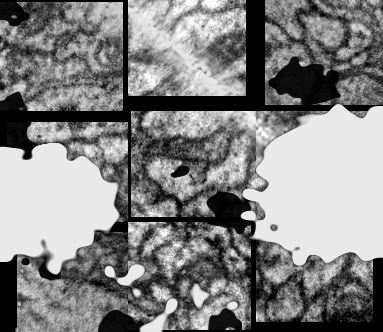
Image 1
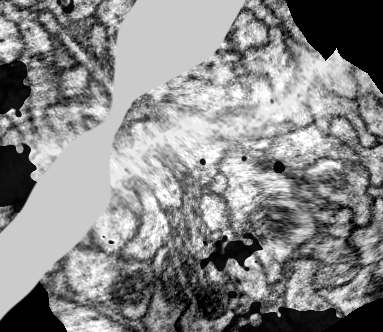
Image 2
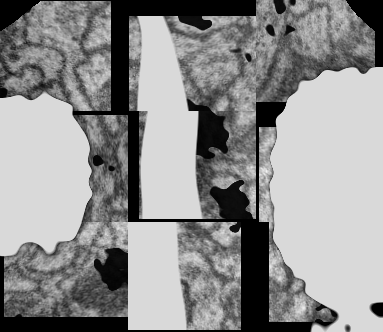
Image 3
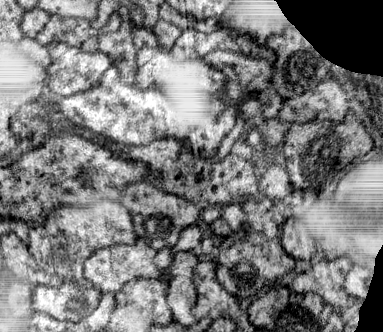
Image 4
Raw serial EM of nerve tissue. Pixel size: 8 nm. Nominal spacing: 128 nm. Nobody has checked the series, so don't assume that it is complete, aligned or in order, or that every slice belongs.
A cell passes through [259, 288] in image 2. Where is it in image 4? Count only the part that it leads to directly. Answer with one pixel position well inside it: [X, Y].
[296, 237]

